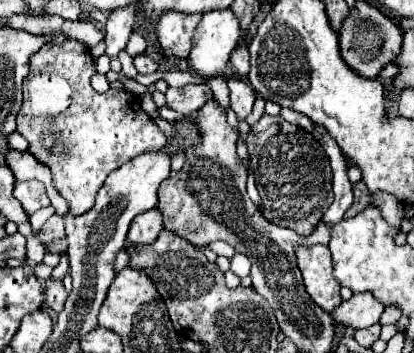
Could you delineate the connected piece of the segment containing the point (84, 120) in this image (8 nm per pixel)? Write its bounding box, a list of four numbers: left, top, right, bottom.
[18,40,166,214]

